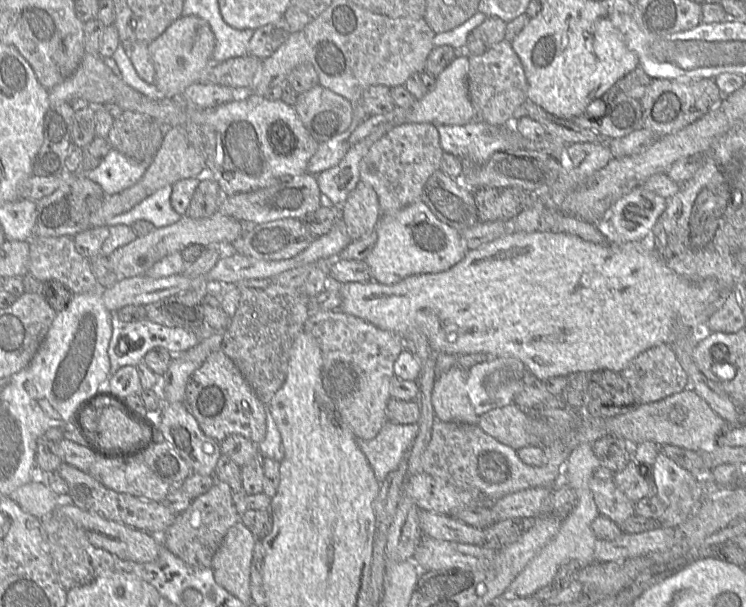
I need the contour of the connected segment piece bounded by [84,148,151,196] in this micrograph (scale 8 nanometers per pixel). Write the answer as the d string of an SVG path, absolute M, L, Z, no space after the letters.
M112 148L95 169L84 172L84 175L110 196L136 184L150 164L151 161L136 160Z

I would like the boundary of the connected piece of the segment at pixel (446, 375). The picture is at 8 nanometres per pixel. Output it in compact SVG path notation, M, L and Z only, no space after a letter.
M453 366L436 378L432 389L432 407L436 418L445 422L478 424L478 416L466 390L467 370Z

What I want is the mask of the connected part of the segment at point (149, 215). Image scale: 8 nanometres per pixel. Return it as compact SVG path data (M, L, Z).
M167 185L157 190L129 211L109 219L106 226L127 225L131 227L138 220L151 222L155 229L175 224L183 216L178 214L171 205L172 187L173 185Z

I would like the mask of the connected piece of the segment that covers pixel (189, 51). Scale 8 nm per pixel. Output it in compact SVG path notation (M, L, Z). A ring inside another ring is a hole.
M181 16L172 22L155 40L148 44L148 52L155 69L155 81L159 91L168 99L180 99L186 88L199 82L200 73L212 63L215 36L209 24L198 16Z

